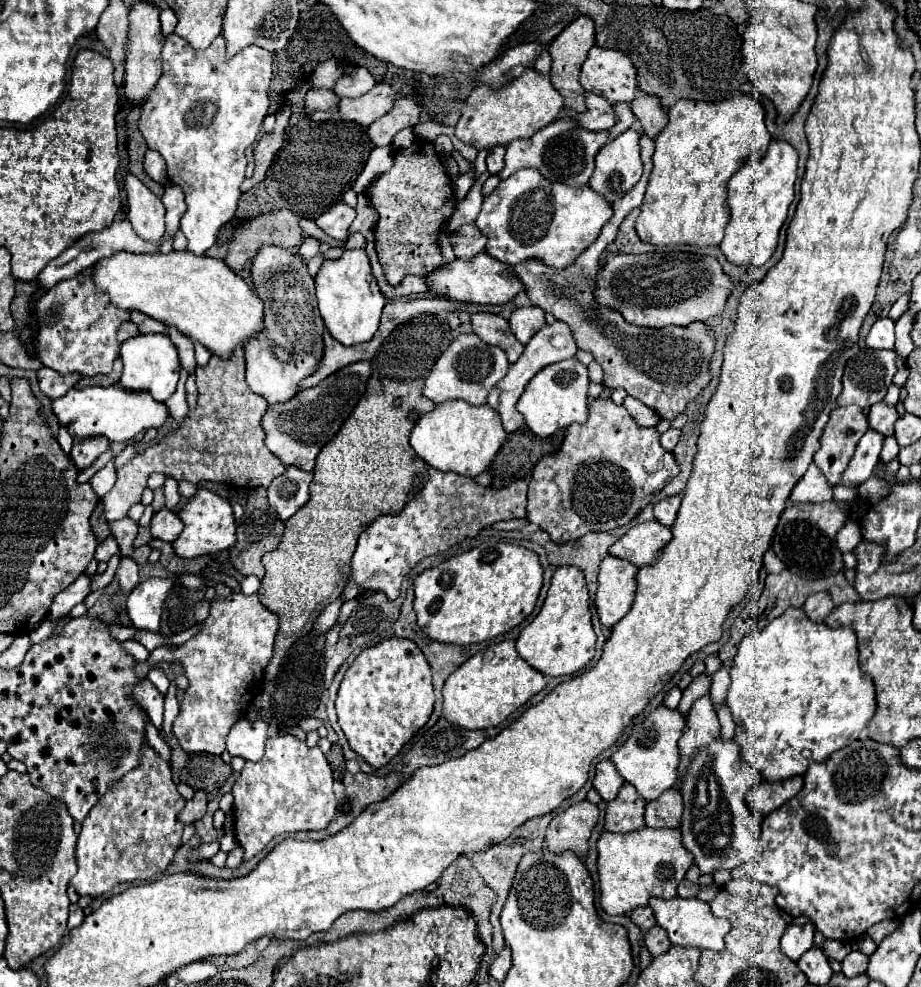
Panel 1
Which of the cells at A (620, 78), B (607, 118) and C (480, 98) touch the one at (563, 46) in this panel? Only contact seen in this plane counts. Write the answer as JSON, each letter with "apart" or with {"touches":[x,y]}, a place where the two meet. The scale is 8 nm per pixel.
{"A":{"touches":[581,69]},"B":{"touches":[585,104]},"C":{"touches":[557,90]}}

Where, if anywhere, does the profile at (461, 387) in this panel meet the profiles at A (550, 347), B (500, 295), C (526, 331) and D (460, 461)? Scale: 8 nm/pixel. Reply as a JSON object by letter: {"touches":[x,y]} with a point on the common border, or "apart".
{"A":{"touches":[497,383]},"B":"apart","C":"apart","D":{"touches":[463,400]}}

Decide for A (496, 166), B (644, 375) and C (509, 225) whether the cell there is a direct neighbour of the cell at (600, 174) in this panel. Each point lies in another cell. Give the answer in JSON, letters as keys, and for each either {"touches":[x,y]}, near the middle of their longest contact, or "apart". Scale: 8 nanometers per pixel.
{"A":"apart","B":{"touches":[641,173]},"C":{"touches":[599,194]}}

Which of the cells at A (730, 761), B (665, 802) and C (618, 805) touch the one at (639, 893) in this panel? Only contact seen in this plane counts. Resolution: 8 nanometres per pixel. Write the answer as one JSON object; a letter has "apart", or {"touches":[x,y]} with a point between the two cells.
{"A":{"touches":[684,846]},"B":{"touches":[662,828]},"C":{"touches":[624,832]}}

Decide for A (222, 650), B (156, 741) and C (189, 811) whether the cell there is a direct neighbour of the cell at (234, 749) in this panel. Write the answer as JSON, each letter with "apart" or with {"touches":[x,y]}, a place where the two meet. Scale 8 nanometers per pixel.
{"A":{"touches":[229,731]},"B":"apart","C":"apart"}

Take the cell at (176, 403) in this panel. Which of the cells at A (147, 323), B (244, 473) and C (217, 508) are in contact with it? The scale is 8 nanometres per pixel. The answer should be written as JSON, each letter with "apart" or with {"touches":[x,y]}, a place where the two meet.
{"A":"apart","B":{"touches":[184,416]},"C":"apart"}

